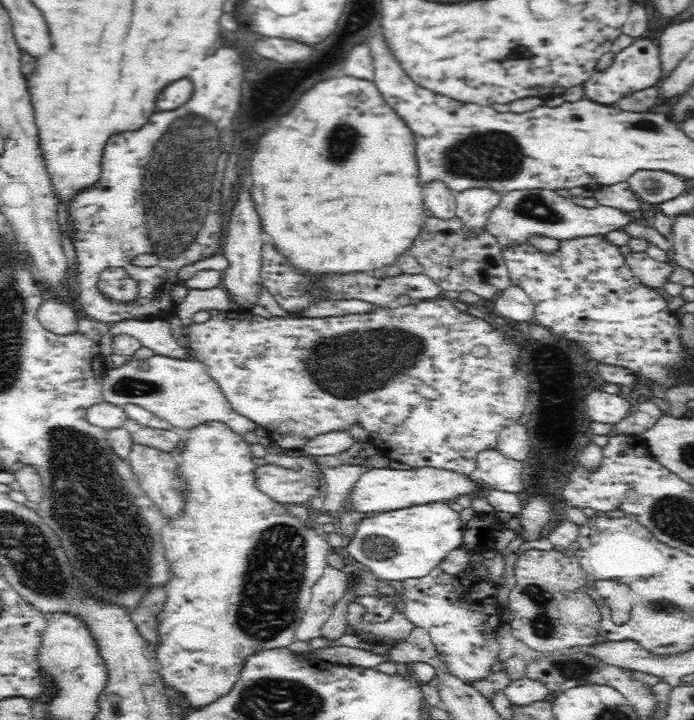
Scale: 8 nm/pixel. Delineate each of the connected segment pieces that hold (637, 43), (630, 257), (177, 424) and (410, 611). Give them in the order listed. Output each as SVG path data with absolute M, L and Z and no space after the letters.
M636 37L630 46L614 53L614 59L608 68L596 71L596 74L590 76L590 80L584 84L586 96L600 104L608 104L614 102L621 94L648 86L658 73L659 62L655 45L649 39Z
M643 251L626 252L626 254L621 254L620 257L622 264L632 273L632 276L652 289L667 283L668 273L674 268L674 265L670 262L660 262L648 258Z
M156 353L147 357L136 354L130 360L126 359L122 366L103 372L100 381L104 401L119 407L136 405L144 408L161 420L166 420L172 425L172 430L181 431L204 420L214 420L228 424L250 444L256 444L256 438L252 436L256 425L236 414L228 406L217 384L208 376L206 367L198 361L176 360Z
M434 568L424 576L403 580L403 591L398 596L399 610L406 615L406 619L416 628L426 628L435 645L438 659L444 662L450 673L468 685L474 685L478 680L486 680L492 672L492 666L499 660L499 647L494 635L494 630L501 624L501 609L494 598L498 587L496 582L486 577L486 572L486 568L480 572L464 570L448 576Z

